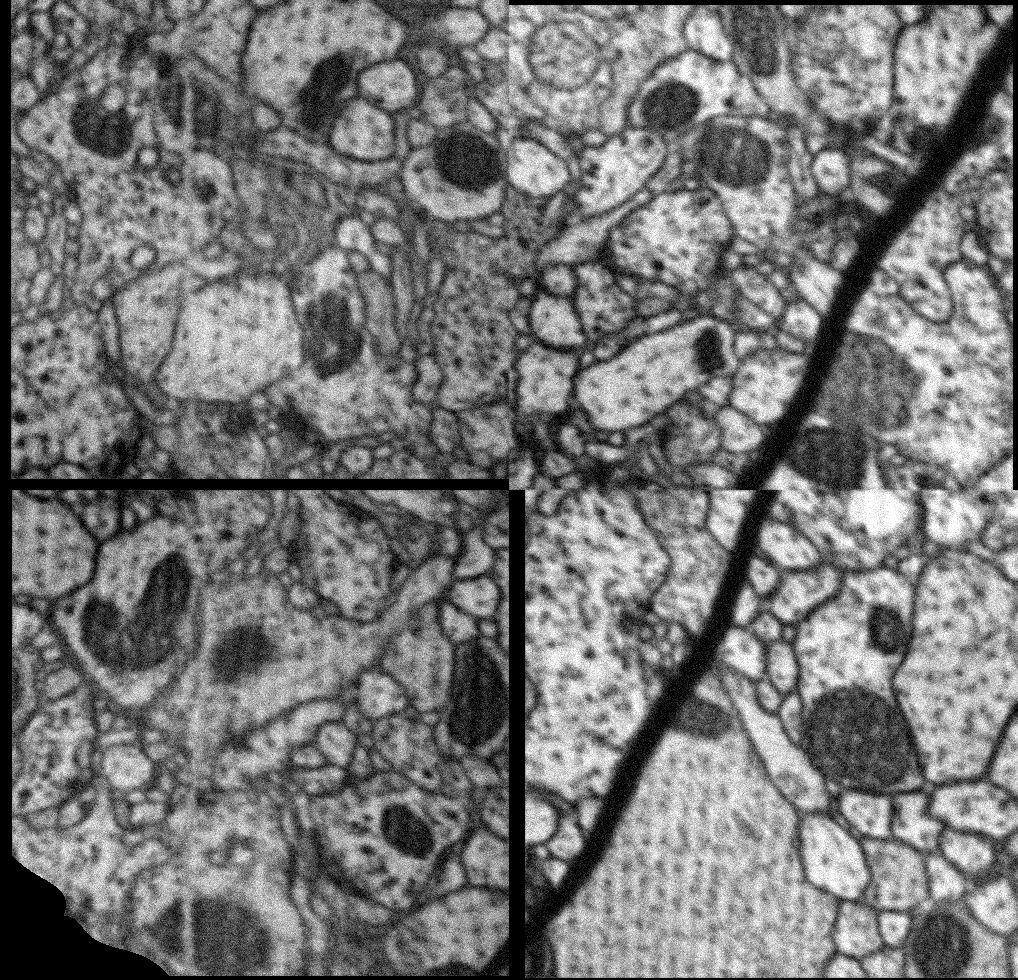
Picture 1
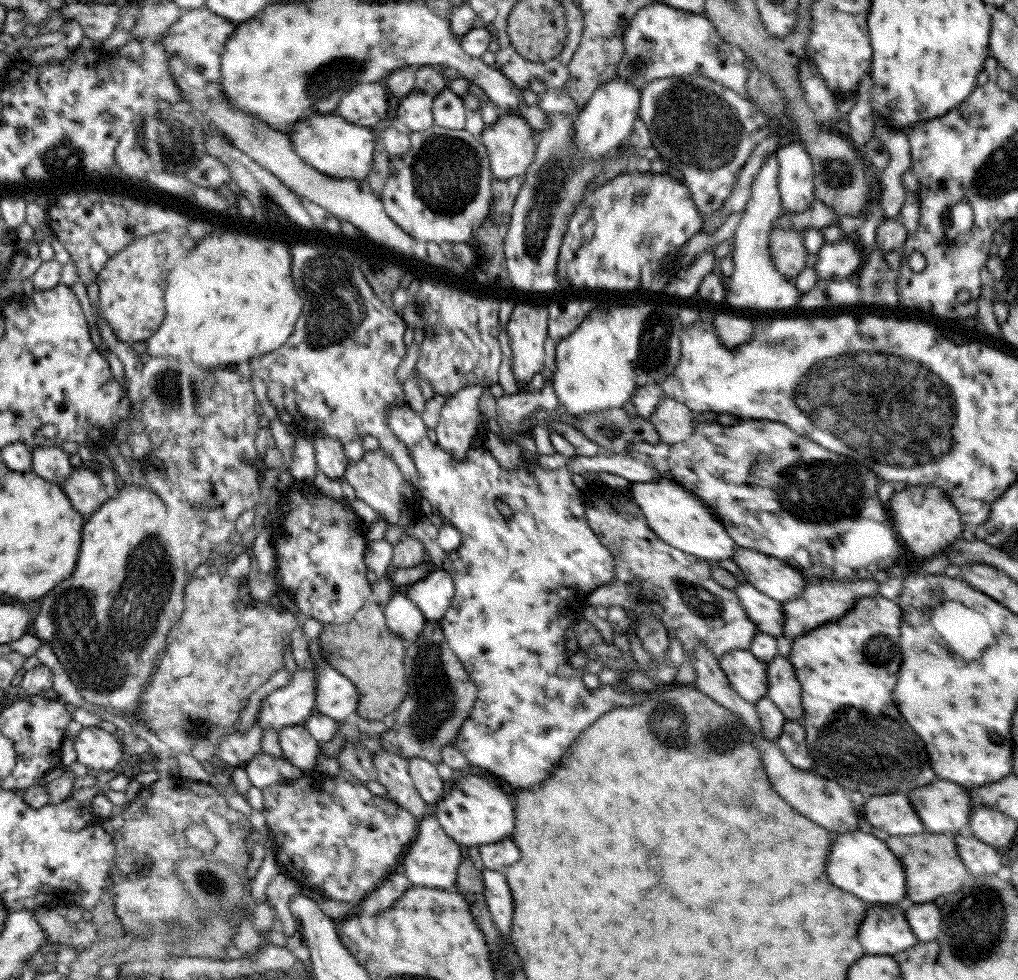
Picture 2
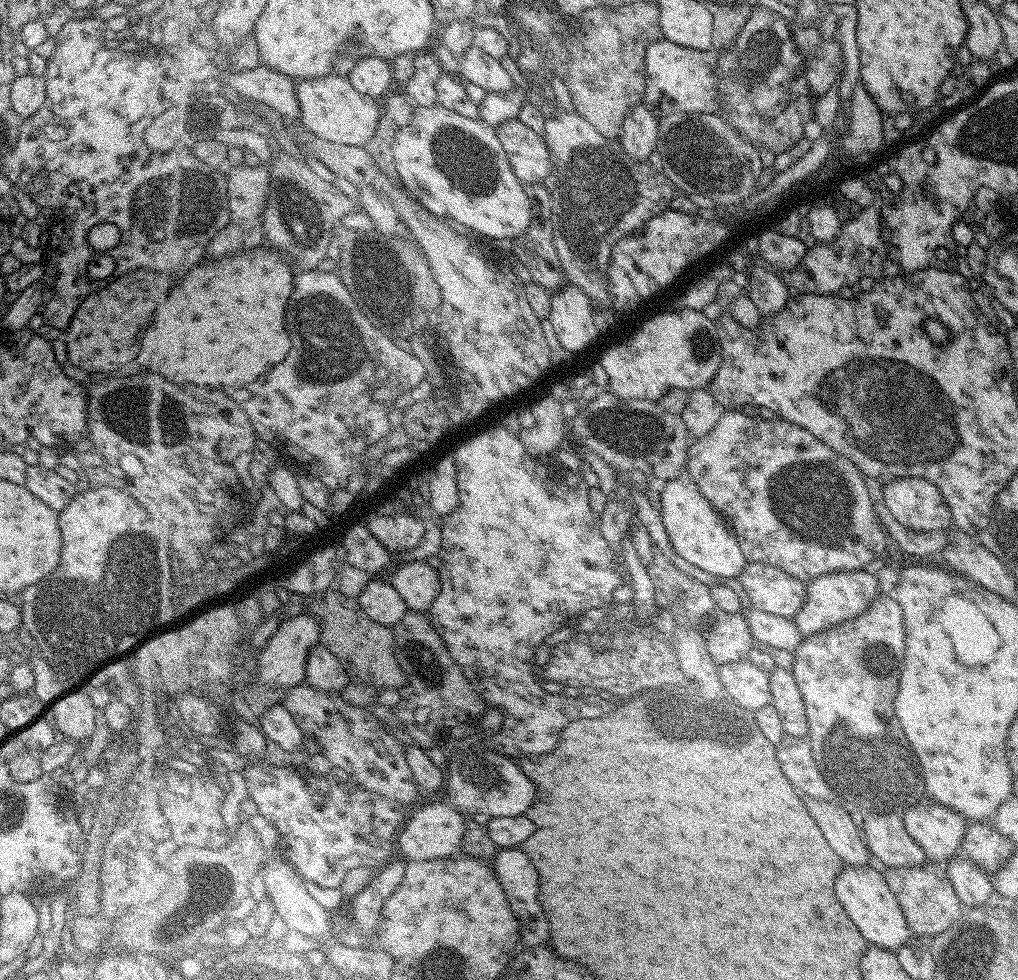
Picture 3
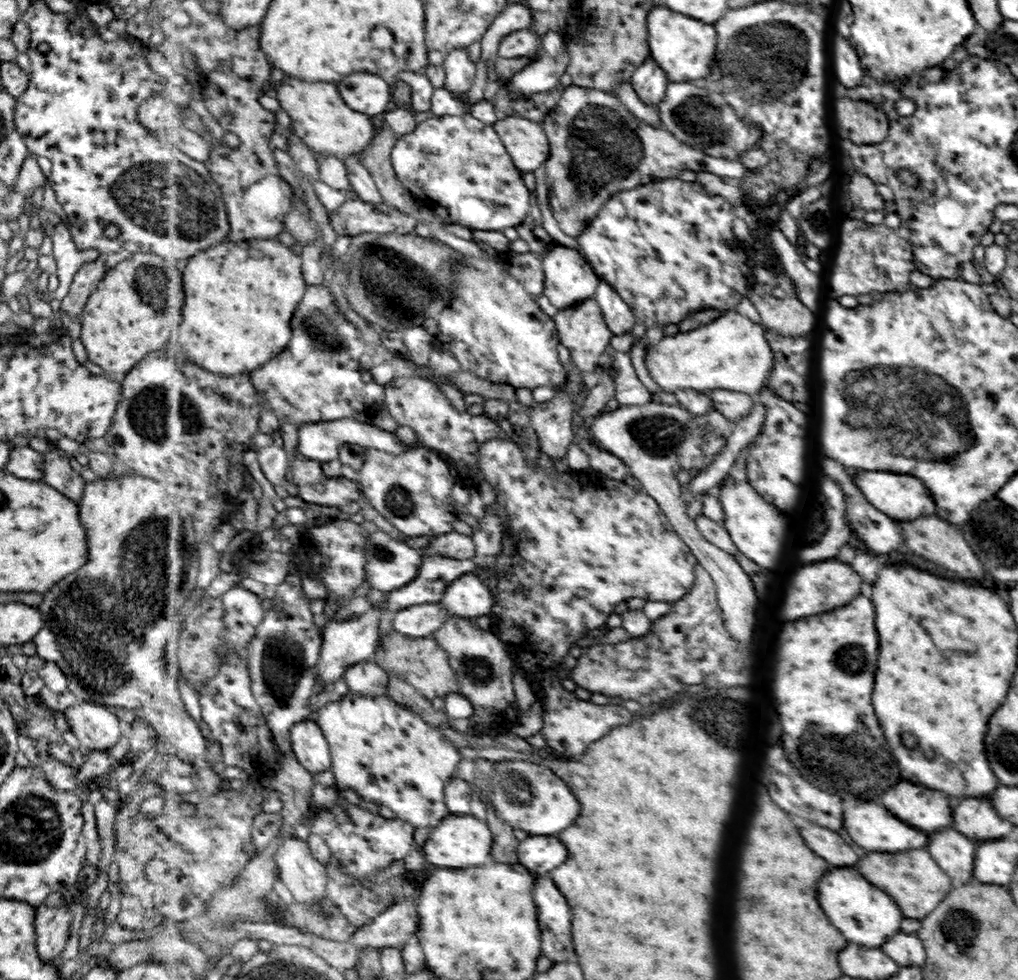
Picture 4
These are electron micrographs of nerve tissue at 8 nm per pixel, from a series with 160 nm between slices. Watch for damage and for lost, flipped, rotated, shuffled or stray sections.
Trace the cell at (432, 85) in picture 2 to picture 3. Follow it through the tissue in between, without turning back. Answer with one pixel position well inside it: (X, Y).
(422, 89)

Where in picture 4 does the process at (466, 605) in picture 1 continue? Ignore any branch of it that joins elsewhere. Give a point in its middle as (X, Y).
(470, 598)

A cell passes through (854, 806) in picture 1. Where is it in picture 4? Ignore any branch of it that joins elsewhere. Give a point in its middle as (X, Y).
(870, 826)

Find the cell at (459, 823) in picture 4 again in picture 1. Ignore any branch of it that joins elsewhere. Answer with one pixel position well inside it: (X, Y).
(492, 861)

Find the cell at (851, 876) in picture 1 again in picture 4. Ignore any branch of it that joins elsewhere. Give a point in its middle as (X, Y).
(867, 915)

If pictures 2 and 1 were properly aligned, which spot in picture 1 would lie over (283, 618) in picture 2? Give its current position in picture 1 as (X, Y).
(319, 618)

